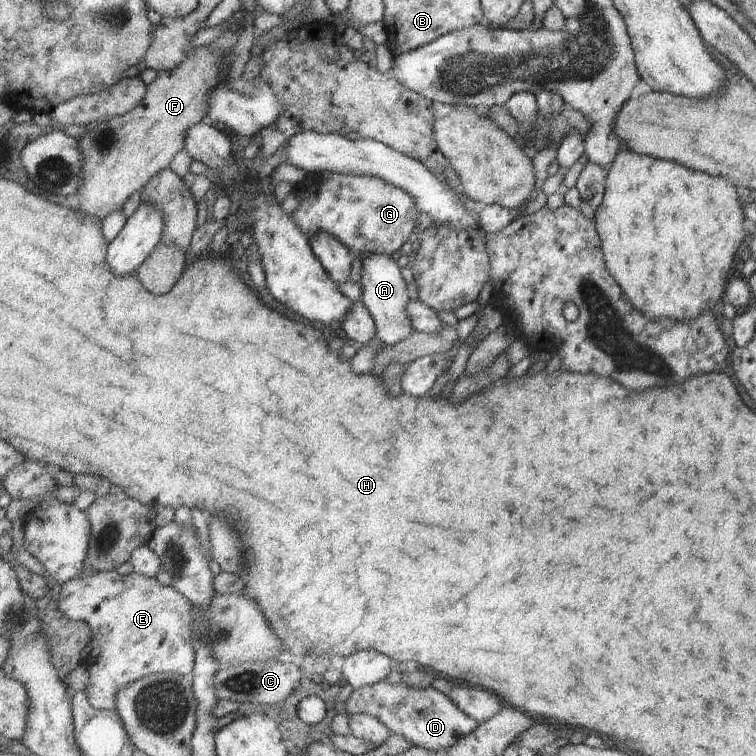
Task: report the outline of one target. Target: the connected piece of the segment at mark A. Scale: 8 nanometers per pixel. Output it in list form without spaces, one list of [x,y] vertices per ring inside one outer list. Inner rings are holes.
[[[375,253],[370,257],[365,257],[361,263],[361,299],[376,322],[377,341],[387,345],[396,345],[415,332],[406,311],[411,302],[407,282],[401,274],[401,268],[397,266],[397,261],[391,258],[391,255]]]

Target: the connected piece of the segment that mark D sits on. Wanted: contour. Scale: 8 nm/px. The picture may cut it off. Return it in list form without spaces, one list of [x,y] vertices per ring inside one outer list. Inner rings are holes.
[[[381,681],[354,689],[345,706],[351,715],[369,713],[388,726],[392,733],[405,736],[415,747],[432,751],[456,745],[464,736],[473,734],[481,724],[435,688],[412,689],[402,682],[389,684]]]

